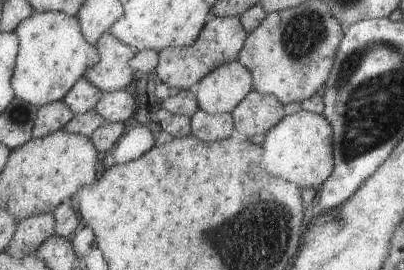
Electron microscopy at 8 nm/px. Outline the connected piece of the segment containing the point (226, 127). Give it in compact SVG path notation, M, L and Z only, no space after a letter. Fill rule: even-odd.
M197 110L190 117L190 133L204 142L216 142L236 136L230 112L208 114Z

